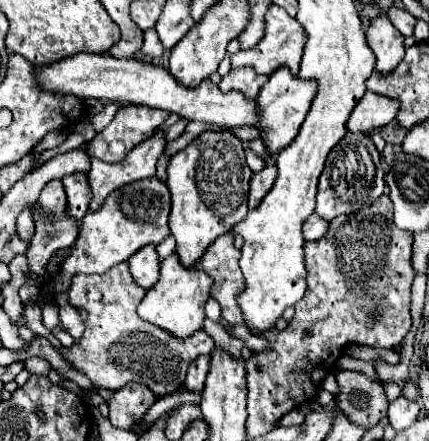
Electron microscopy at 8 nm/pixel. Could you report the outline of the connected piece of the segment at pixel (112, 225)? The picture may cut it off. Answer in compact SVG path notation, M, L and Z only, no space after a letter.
M156 177L142 179L142 181L134 181L134 183L124 185L122 189L116 189L112 195L108 195L108 199L104 201L104 205L102 205L100 211L86 213L86 217L82 219L82 225L80 225L78 239L76 239L70 255L64 259L60 273L52 279L52 293L54 293L54 299L56 299L59 307L59 321L66 332L75 340L82 337L85 325L78 311L68 305L68 297L64 297L64 293L68 291L70 277L74 277L76 273L106 273L110 267L114 267L114 265L118 265L122 261L128 261L138 249L142 249L146 245L160 245L170 235L168 215L170 215L170 191L168 191L166 183L158 181Z

